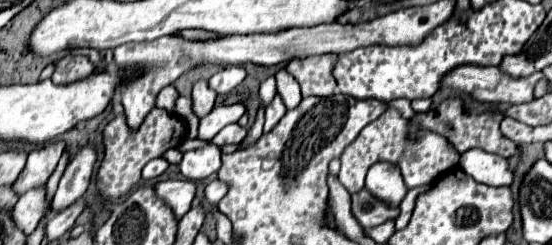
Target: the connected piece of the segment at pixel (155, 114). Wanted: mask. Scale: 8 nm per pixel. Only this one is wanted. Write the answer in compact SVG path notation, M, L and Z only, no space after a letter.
M113 105L113 121L107 123L103 131L103 159L97 169L95 187L103 199L119 199L127 195L139 181L141 181L141 169L155 157L161 157L167 149L179 147L187 139L187 127L181 117L175 113L169 113L167 109L153 107L147 115L147 119L137 127L137 131L131 131L127 127L127 117L123 115L123 105Z

